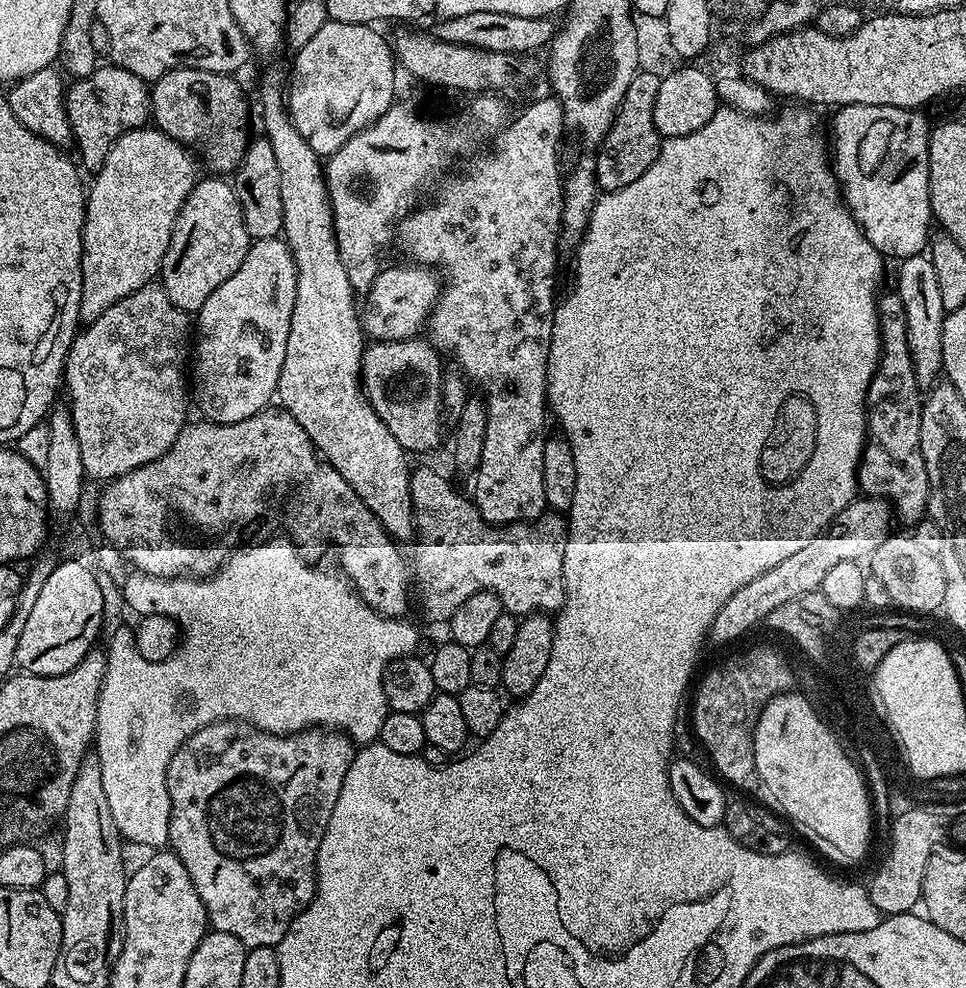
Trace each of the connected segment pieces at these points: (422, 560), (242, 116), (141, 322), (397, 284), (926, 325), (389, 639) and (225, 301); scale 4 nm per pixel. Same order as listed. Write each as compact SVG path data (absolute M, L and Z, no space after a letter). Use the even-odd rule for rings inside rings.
M413 467L410 475L412 512L416 515L414 532L418 537L412 552L412 572L420 591L420 608L430 619L447 622L470 594L491 591L502 602L504 610L517 618L531 616L533 612L559 613L564 607L564 563L568 545L568 521L561 513L548 510L531 522L503 526L488 524L475 503L455 492L442 473L432 468Z
M179 68L162 74L151 85L151 123L179 144L193 146L212 174L232 174L248 150L248 100L235 75L227 72Z
M156 282L134 290L134 294L122 298L122 302L114 302L114 306L110 306L110 310L106 310L106 314L99 316L93 324L84 324L77 331L76 338L72 341L67 356L64 357L62 388L65 393L68 391L66 407L74 422L74 434L78 436L78 447L82 450L82 466L84 467L85 477L92 479L93 476L96 480L102 480L101 482L109 482L134 471L135 468L141 468L143 464L149 464L168 452L189 419L188 404L190 408L190 396L186 391L186 364L184 368L184 355L187 352L189 355L189 313L183 312L178 306L174 306L174 302L170 302L170 298L164 293L163 287Z
M413 263L412 268L381 267L380 273L362 296L360 323L365 337L378 340L411 340L425 327L432 307L440 297L442 280L431 267Z
M921 254L899 261L894 290L902 298L906 314L906 342L910 346L910 362L914 362L914 374L921 389L928 390L937 383L944 371L942 362L942 326L945 311L938 278L934 271L931 255ZM936 375L938 377L936 377Z
M283 538L284 540L268 540L265 544L256 544L253 548L241 547L239 550L233 551L229 555L228 559L220 565L217 572L213 572L211 576L207 578L197 578L194 576L175 576L173 580L167 580L161 576L151 576L145 572L139 574L132 574L132 577L124 584L124 600L130 607L136 611L137 617L149 616L150 614L162 614L163 616L169 616L170 619L176 621L177 625L182 629L178 636L178 643L176 645L176 651L173 652L170 658L166 658L162 662L157 664L149 664L148 666L132 666L129 672L121 673L120 680L111 680L108 684L105 684L100 689L100 697L98 698L98 706L96 707L96 734L94 737L94 755L99 760L102 766L102 786L106 789L106 798L110 802L110 814L114 814L114 822L118 826L121 837L125 841L128 840L132 844L145 844L148 850L160 850L168 844L168 823L170 822L170 810L172 809L172 803L170 802L170 794L168 793L168 783L166 782L166 774L168 773L168 767L170 766L170 760L174 758L174 754L180 747L188 741L191 736L196 733L199 728L205 728L208 724L213 724L215 720L242 720L245 724L253 724L255 728L261 728L264 732L273 732L279 736L290 736L294 732L302 732L306 728L315 728L317 726L321 728L331 728L333 730L339 730L348 736L357 745L368 744L371 740L375 741L379 737L382 730L382 722L386 722L386 718L389 714L388 699L384 693L384 672L388 668L388 665L394 660L400 659L402 656L413 655L417 651L416 643L419 642L420 636L416 633L416 628L412 624L407 624L407 619L393 618L391 616L383 616L378 614L366 601L360 597L355 588L352 587L351 580L347 576L341 574L339 571L327 572L324 568L315 568L312 564L307 564L302 557L299 556L297 545L293 543L291 539Z
M280 236L252 240L242 266L202 302L194 316L196 365L190 368L190 392L205 421L242 422L273 403L295 301L296 263L288 244Z

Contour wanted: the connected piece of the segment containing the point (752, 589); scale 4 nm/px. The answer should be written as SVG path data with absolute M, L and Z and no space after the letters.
M879 496L854 498L817 536L810 538L802 550L797 550L791 558L766 570L766 574L758 574L758 578L746 582L742 590L730 594L730 598L726 598L726 606L722 606L714 618L710 638L726 640L736 637L737 632L742 632L746 627L757 629L771 610L800 595L820 591L822 578L826 578L826 573L838 562L867 561L893 531L892 520L894 524L894 509L887 500Z

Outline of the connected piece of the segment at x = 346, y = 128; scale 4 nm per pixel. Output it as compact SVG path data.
M348 19L342 22L329 20L295 53L296 61L292 64L292 81L286 84L286 103L288 113L296 129L306 142L310 142L312 149L321 158L334 155L339 148L346 146L346 142L358 130L373 124L379 116L386 114L386 110L394 103L392 95L396 92L396 72L398 65L394 55L394 48L376 33L375 27L366 24L351 24Z

